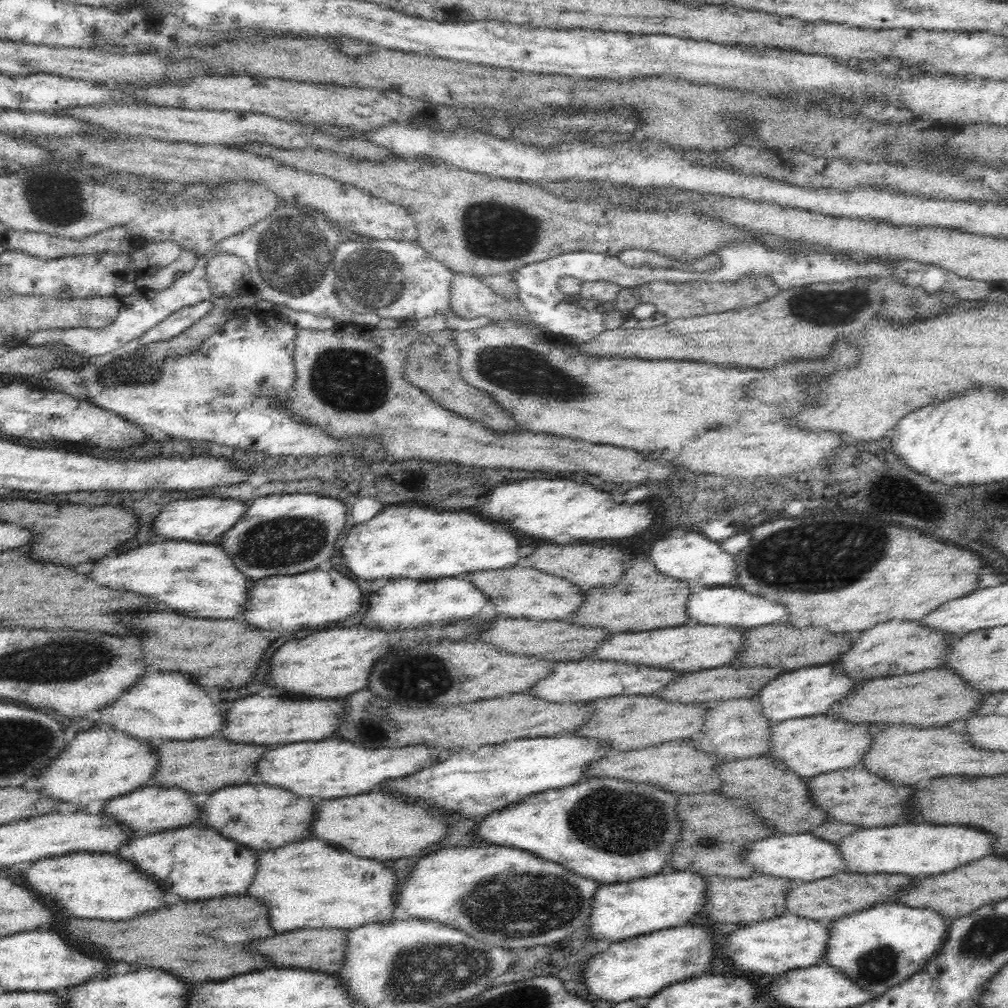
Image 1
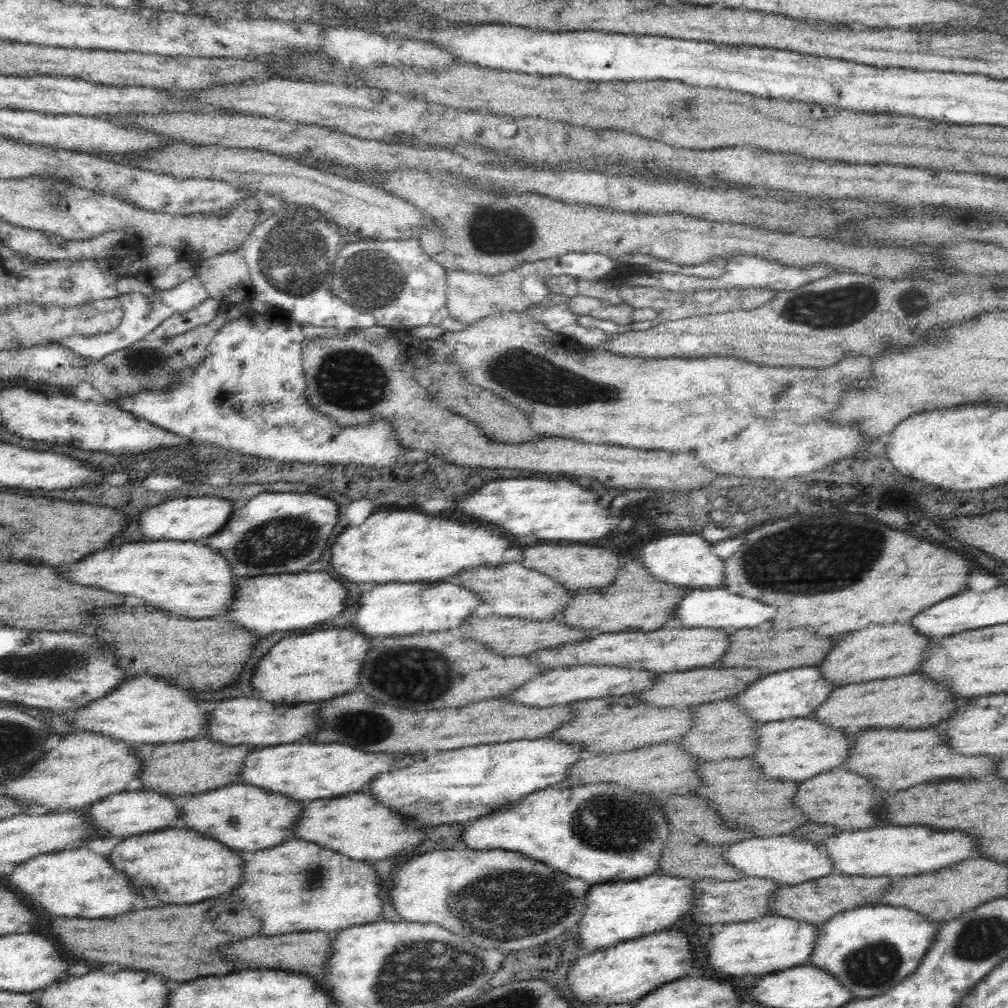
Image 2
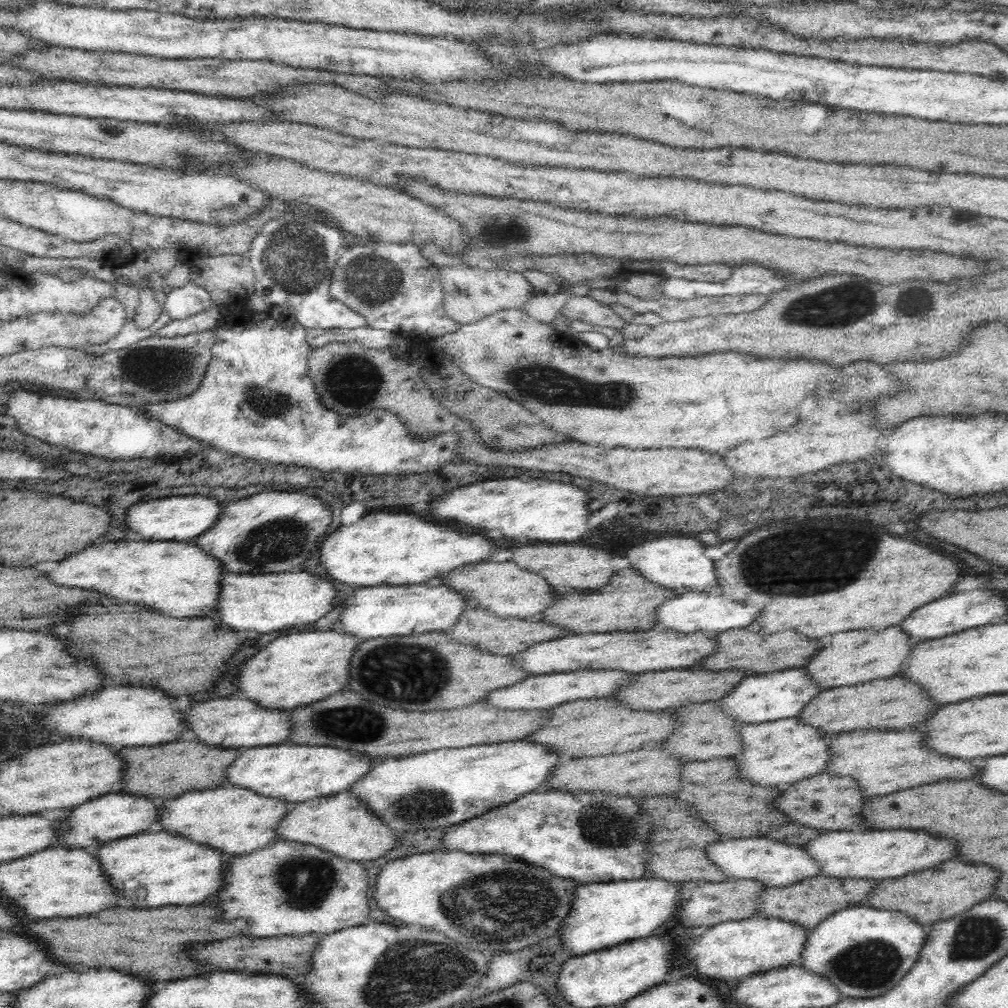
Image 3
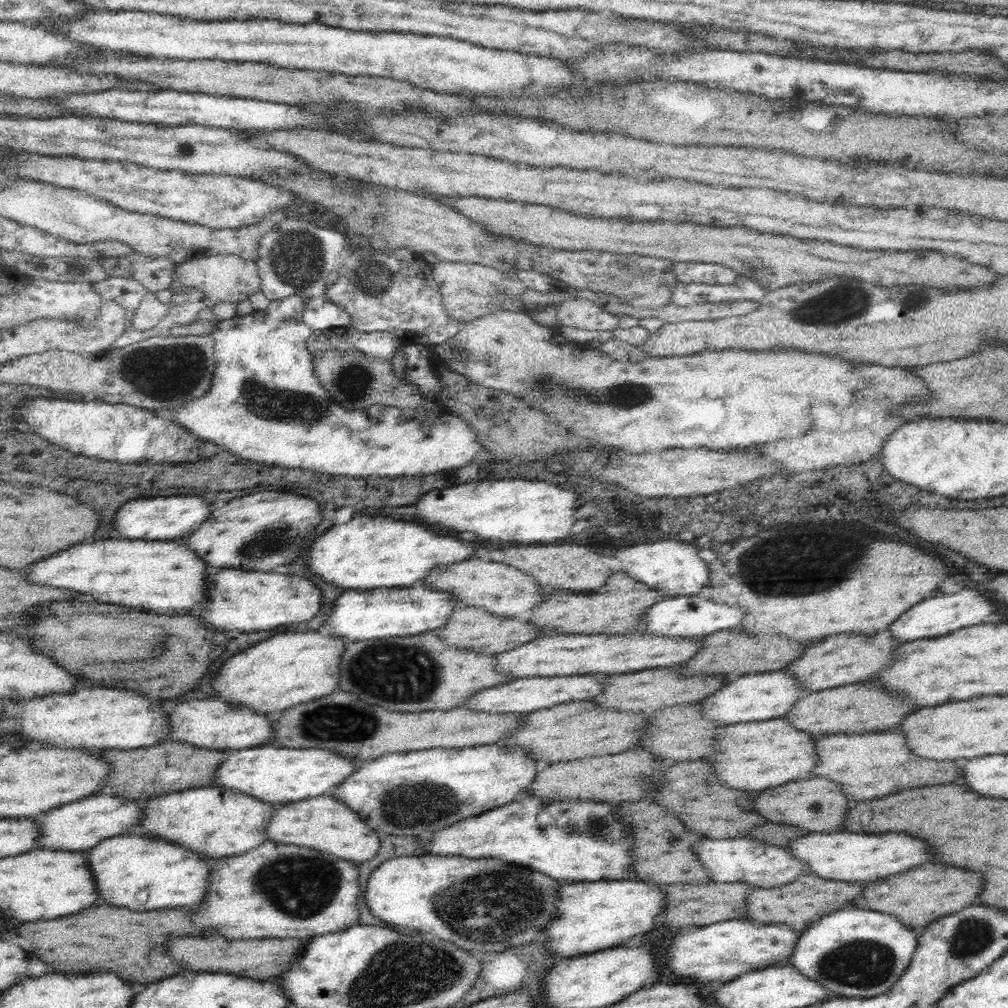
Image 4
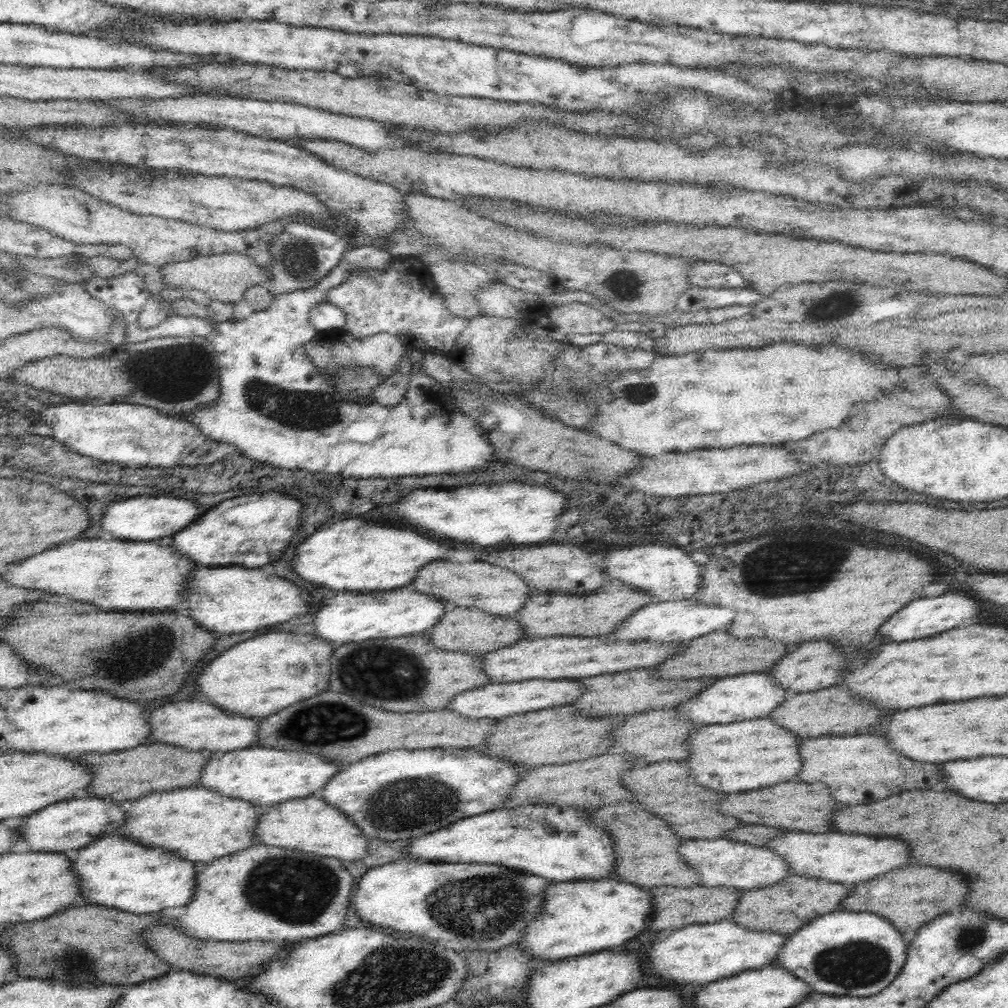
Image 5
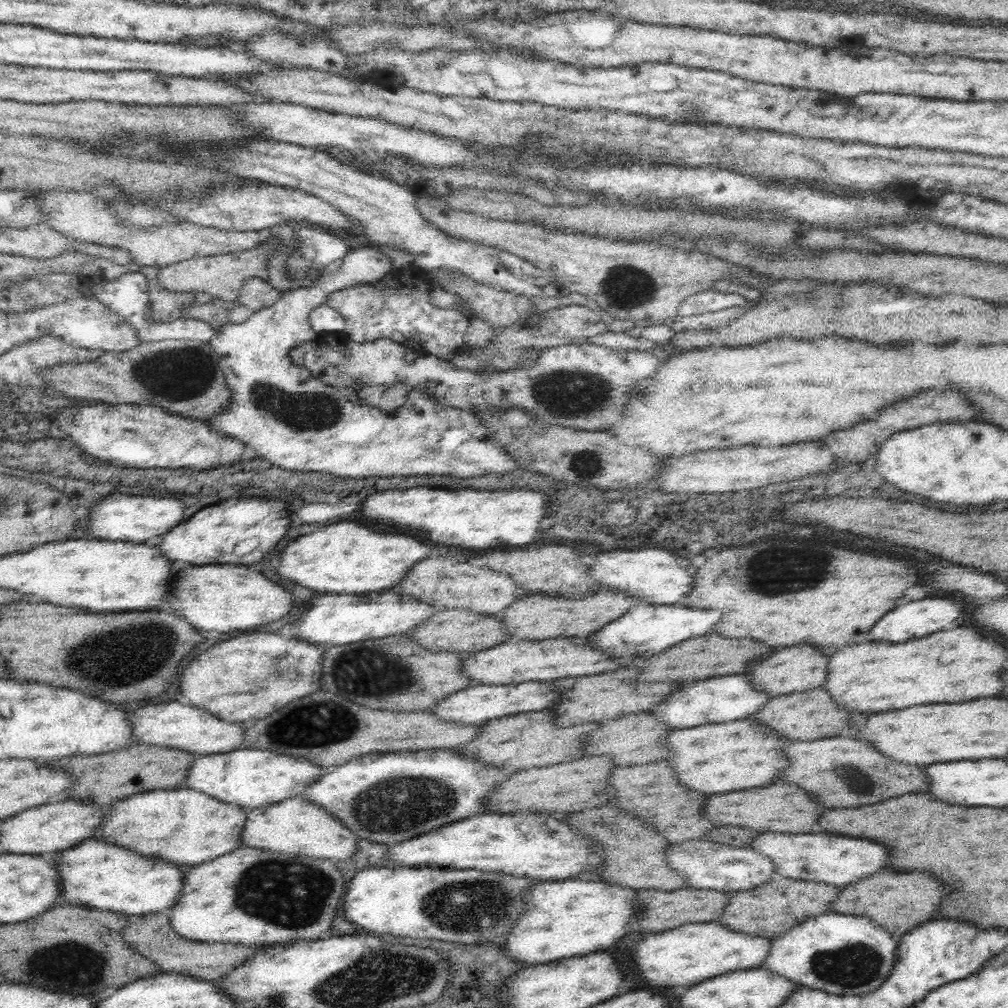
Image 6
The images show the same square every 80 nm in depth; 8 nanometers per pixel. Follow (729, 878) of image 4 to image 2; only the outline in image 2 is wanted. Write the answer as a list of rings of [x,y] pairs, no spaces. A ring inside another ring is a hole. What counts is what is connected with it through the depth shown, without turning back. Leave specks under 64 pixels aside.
[[[790,835],[744,838],[722,848],[722,857],[728,865],[748,878],[765,878],[779,885],[799,885],[830,873],[830,861],[820,853],[816,844],[798,841]]]

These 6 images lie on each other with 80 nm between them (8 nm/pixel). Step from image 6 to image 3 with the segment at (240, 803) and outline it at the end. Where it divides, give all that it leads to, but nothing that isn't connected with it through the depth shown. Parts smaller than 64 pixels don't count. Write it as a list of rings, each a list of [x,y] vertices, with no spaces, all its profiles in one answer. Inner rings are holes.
[[[258,746],[241,750],[224,773],[226,784],[248,788],[271,799],[282,799],[290,805],[346,791],[368,770],[368,758],[352,750],[336,750],[330,746]]]

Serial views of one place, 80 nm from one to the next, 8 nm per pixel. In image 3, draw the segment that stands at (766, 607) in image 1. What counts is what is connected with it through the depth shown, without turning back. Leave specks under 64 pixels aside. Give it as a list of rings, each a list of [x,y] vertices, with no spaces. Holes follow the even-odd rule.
[[[712,589],[681,594],[676,598],[672,598],[672,600],[662,602],[656,608],[658,626],[662,626],[666,630],[674,630],[674,632],[684,632],[684,634],[690,634],[690,632],[714,634],[714,632],[722,632],[722,630],[744,628],[744,626],[752,624],[756,616],[758,616],[758,610],[754,606],[740,604],[740,602],[730,602],[726,597],[722,597],[716,590]]]

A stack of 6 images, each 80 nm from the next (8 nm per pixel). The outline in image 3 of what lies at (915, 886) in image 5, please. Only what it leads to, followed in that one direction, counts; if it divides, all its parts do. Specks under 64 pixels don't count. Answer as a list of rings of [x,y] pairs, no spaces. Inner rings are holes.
[[[942,862],[922,872],[906,874],[902,878],[882,880],[868,892],[861,905],[880,908],[880,910],[896,910],[902,912],[912,921],[916,921],[925,932],[931,930],[936,921],[950,918],[968,910],[971,906],[984,902],[994,890],[998,880],[998,872],[984,864],[962,864],[962,862]]]

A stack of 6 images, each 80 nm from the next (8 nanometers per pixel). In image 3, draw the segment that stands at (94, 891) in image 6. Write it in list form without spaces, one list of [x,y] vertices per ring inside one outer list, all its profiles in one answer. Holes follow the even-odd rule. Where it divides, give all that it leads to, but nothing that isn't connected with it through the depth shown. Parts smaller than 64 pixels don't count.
[[[166,831],[138,833],[105,842],[98,848],[96,858],[112,888],[140,910],[210,901],[222,886],[227,859],[212,847],[198,845]]]

